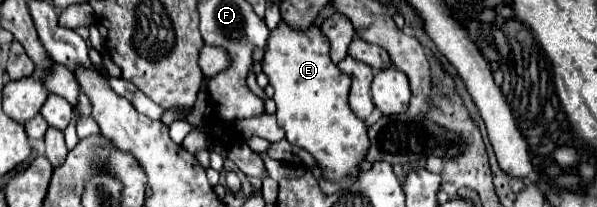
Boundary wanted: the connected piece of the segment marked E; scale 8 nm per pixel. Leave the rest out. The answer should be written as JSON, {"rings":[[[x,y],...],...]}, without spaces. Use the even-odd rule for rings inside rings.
{"rings":[[[280,21],[278,27],[270,31],[262,59],[262,71],[268,75],[270,85],[274,87],[274,101],[278,107],[276,117],[278,125],[286,131],[286,139],[310,151],[312,157],[316,157],[318,165],[324,169],[324,177],[340,181],[350,173],[358,175],[358,163],[364,157],[364,149],[368,149],[366,123],[356,119],[356,115],[348,107],[350,77],[330,61],[330,45],[322,29],[316,23],[312,23],[308,29],[292,29],[286,21]]]}

